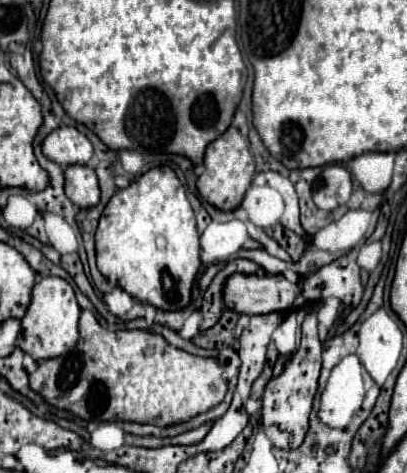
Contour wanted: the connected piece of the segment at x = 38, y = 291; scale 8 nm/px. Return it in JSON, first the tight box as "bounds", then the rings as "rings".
{"bounds":[18,277,80,361],"rings":[[[44,277],[34,285],[26,315],[20,319],[22,331],[18,335],[18,347],[36,361],[66,355],[78,341],[78,317],[80,307],[70,283],[60,277]]]}

